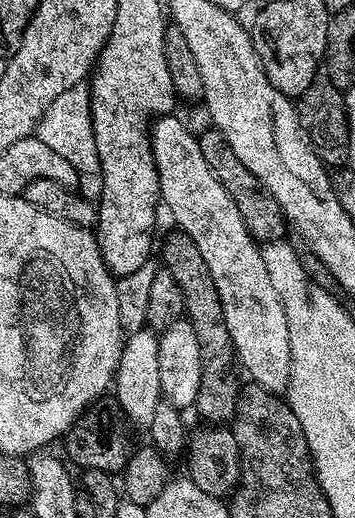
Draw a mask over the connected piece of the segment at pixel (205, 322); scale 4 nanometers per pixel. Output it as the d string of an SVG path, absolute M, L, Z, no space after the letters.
M174 232L168 235L162 247L160 244L159 255L161 251L164 270L171 273L171 277L179 284L179 289L183 289L185 315L195 329L195 337L199 337L201 384L195 411L205 418L206 424L225 425L232 420L235 413L239 390L239 382L237 383L236 377L233 376L233 365L235 367L233 338L223 317L223 301L219 301L219 289L215 289L215 281L211 281L211 273L208 272L199 249L185 232Z

